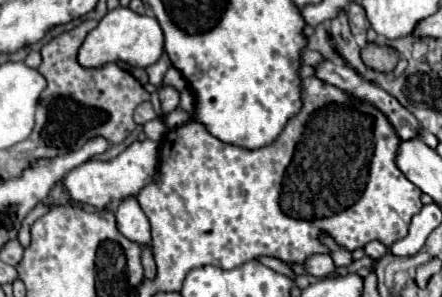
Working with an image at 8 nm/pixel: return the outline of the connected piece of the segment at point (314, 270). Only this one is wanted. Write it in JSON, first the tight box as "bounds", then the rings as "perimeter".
{"bounds":[305,254,337,278],"perimeter":[[[315,254],[311,256],[305,264],[305,270],[311,274],[311,276],[317,276],[317,278],[323,278],[323,276],[331,276],[337,272],[333,260],[329,254]]]}

